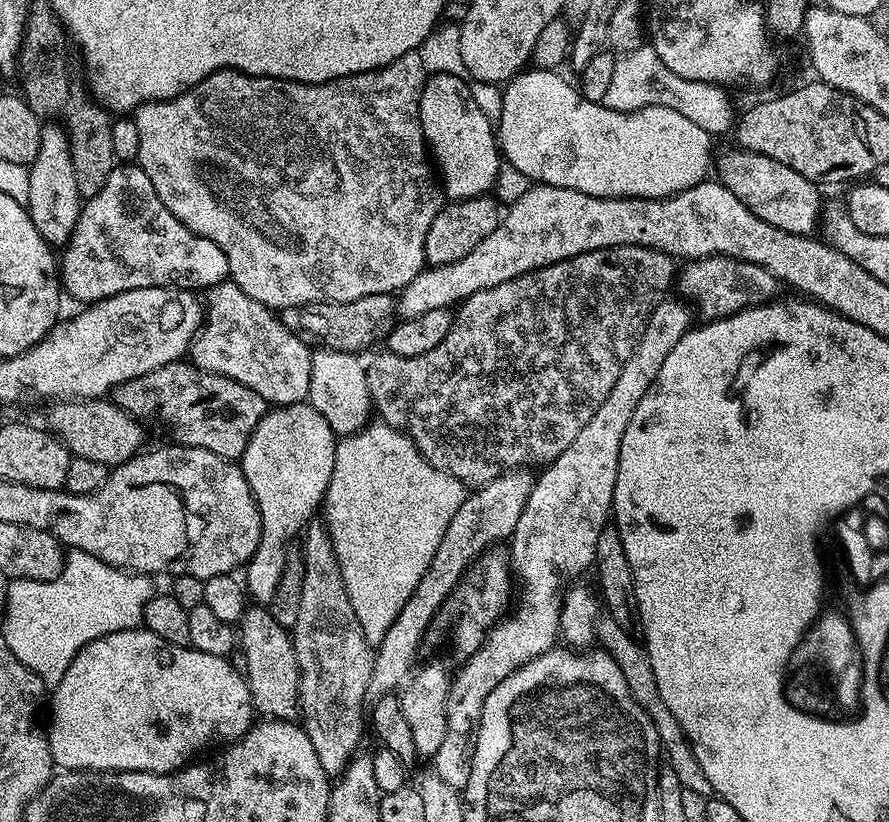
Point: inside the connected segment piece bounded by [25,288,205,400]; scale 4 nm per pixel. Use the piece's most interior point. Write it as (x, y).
(120, 338)

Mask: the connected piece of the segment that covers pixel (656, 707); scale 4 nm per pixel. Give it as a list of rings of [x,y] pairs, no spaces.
[[[609,614],[601,615],[596,622],[595,639],[600,640],[599,647],[606,650],[618,662],[618,668],[622,670],[622,676],[630,686],[632,696],[640,703],[642,710],[650,714],[654,722],[654,728],[658,730],[660,747],[666,753],[666,764],[678,774],[678,782],[686,790],[695,790],[698,794],[711,797],[713,795],[710,781],[707,780],[702,766],[698,766],[698,758],[694,758],[694,750],[691,742],[686,738],[682,726],[678,726],[678,718],[670,714],[670,709],[666,707],[666,702],[662,702],[662,694],[658,694],[658,682],[654,678],[654,666],[650,666],[648,651],[644,648],[639,639],[632,637],[633,633],[627,628],[623,628],[615,618]]]

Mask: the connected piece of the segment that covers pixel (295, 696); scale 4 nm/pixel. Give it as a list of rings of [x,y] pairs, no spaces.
[[[245,607],[244,617],[238,625],[238,652],[246,658],[246,666],[248,667],[246,679],[252,695],[253,709],[264,718],[295,721],[300,707],[300,667],[298,666],[298,658],[294,654],[289,629],[274,622],[272,613],[267,607]]]

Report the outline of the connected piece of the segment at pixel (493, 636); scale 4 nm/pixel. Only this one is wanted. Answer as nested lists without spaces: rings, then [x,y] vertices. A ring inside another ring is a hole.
[[[672,299],[661,300],[660,305],[650,314],[646,322],[646,330],[634,354],[628,359],[626,366],[622,366],[622,374],[618,374],[618,382],[614,382],[614,390],[606,394],[606,402],[602,402],[602,406],[594,410],[594,418],[590,418],[590,422],[582,426],[578,438],[574,438],[574,442],[570,442],[570,446],[566,446],[566,450],[562,450],[562,454],[558,454],[558,458],[541,471],[544,473],[535,477],[530,490],[530,498],[522,510],[522,518],[518,518],[518,526],[514,526],[510,537],[510,559],[513,573],[518,577],[518,599],[510,614],[505,615],[503,620],[490,629],[484,645],[473,656],[467,657],[461,663],[464,665],[461,666],[460,673],[455,673],[446,698],[446,738],[442,746],[438,746],[438,754],[430,760],[431,767],[442,778],[442,782],[454,786],[457,790],[462,790],[470,782],[480,719],[482,710],[486,706],[486,698],[490,698],[490,690],[494,690],[498,682],[514,674],[516,668],[538,658],[549,649],[557,647],[558,637],[561,635],[560,605],[566,585],[569,583],[567,580],[571,576],[582,575],[587,568],[589,571],[595,565],[598,534],[602,534],[602,530],[610,520],[622,434],[626,434],[626,426],[630,426],[630,418],[634,418],[634,410],[638,410],[638,402],[646,398],[646,390],[650,390],[650,386],[658,378],[658,370],[662,370],[662,362],[666,362],[666,354],[670,354],[670,350],[678,346],[678,342],[694,324],[693,309],[683,299]]]

